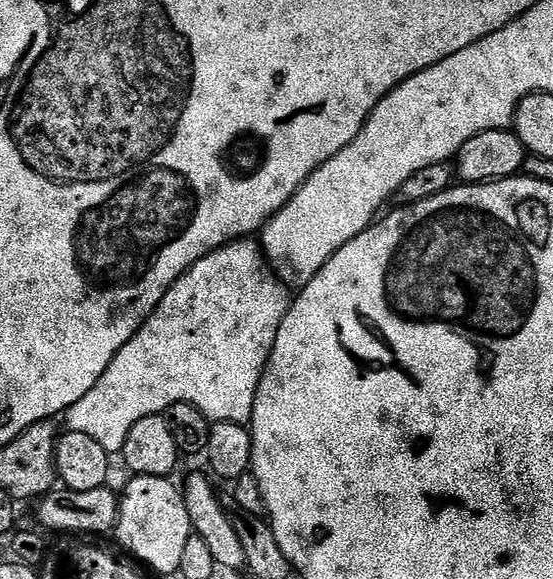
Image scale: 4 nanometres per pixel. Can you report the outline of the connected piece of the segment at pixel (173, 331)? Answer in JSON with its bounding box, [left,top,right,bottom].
[64,239,290,454]

